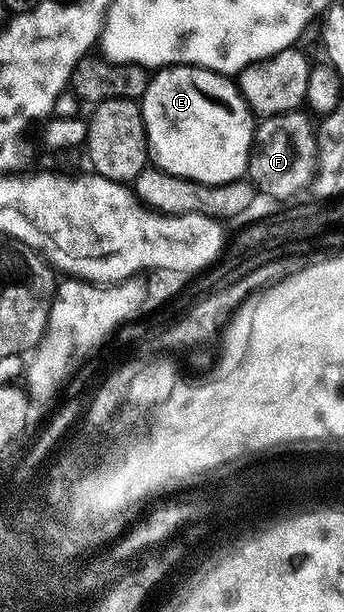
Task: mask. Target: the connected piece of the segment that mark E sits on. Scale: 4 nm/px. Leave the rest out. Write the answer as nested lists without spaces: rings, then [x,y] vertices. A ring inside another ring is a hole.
[[[166,67],[149,78],[148,88],[139,104],[148,138],[148,154],[160,170],[206,185],[233,183],[235,179],[247,176],[254,116],[248,102],[240,96],[239,86],[229,76],[205,67]]]

